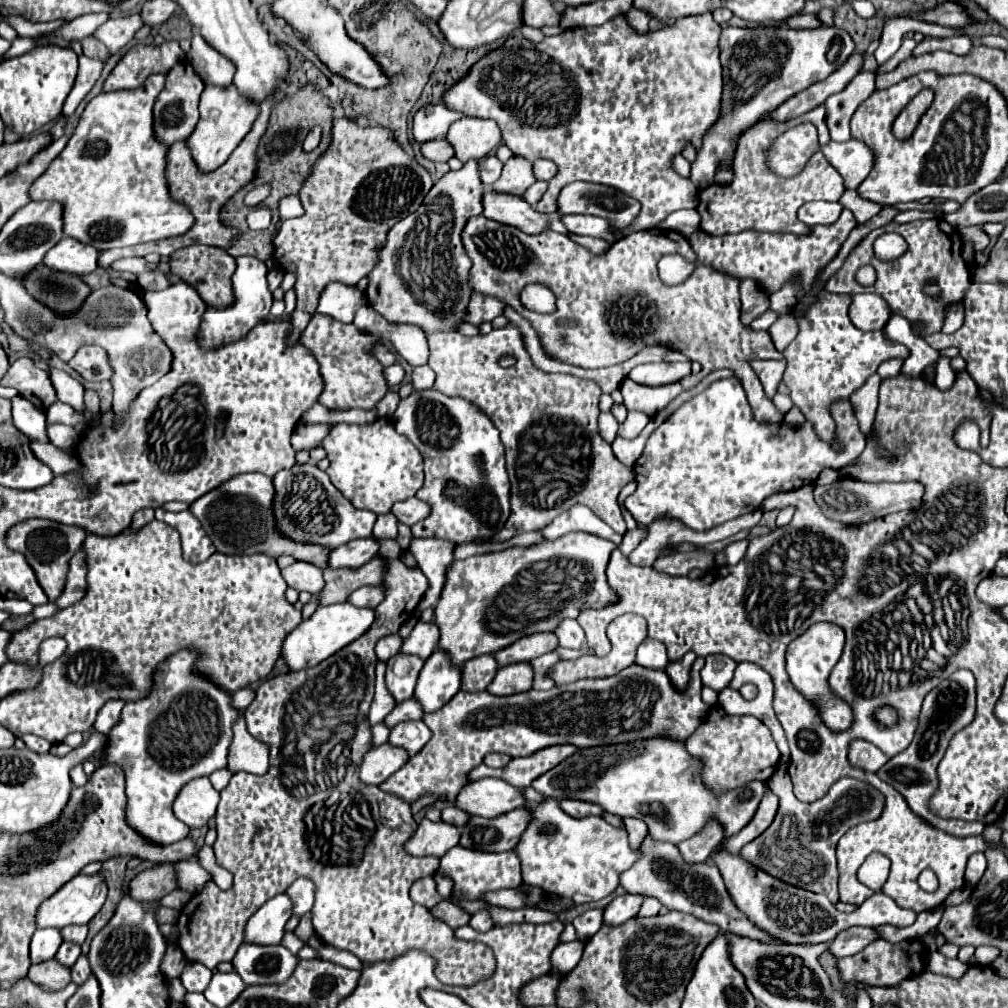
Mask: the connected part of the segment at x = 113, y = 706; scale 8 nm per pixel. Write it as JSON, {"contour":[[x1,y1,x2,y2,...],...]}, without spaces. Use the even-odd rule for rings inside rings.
{"contour":[[119,700,107,702,107,704,101,708,101,712,99,712,97,720,95,720,95,730,97,730,97,732,103,732,103,734,111,732,111,728,113,728,115,724,119,724,121,708,123,708,123,702,119,702]]}

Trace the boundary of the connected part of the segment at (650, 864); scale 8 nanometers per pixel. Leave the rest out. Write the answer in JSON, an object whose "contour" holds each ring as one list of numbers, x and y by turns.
{"contour":[[643,842,639,846,641,858,621,874,621,886,631,894,643,894,657,898,665,908,679,910,685,914,693,914,703,922,717,924,721,932,731,932,743,938,753,938,763,944,787,944,769,932,755,926,739,908,735,908,733,898,727,894,723,886,723,878,717,872,713,862,701,862,701,864,687,864,681,856,677,846,669,842]]}

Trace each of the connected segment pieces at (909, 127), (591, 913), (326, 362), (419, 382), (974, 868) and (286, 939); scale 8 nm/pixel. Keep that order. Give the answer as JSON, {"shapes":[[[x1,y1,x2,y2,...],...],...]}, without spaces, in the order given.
{"shapes":[[[931,90,919,92,919,94,909,102,909,106,897,116,893,134,895,134,899,140,909,138,909,136,913,134,913,130,915,130,915,124,919,122,919,118,923,116,923,112,927,110,927,106,929,106,931,102,933,102,933,92,931,92]],[[593,908,593,910,587,910,583,912,581,916,577,916,573,920,573,926,577,930,577,936,579,940,589,940,589,936,593,936,603,924,603,908]],[[313,314,311,322,301,334,301,342,311,352,315,352,315,358,321,366,325,390,319,396,319,402,323,406,331,410,371,410,387,394,389,384,383,376,383,366,375,360,375,356,371,356,371,348,375,348,375,344,381,344,381,340,375,334,357,328,355,324,337,322,331,316]],[[417,366,413,370,413,388,415,390,429,390,433,388,435,372,429,366]],[[977,852,969,858,965,870,965,884,968,886,977,886,981,880,987,866,987,860,984,853]],[[285,932,285,934,283,934,281,944,283,944,283,946,287,946,293,954,295,954,295,952,299,952,299,950,303,948,303,942,295,936,295,932]]]}

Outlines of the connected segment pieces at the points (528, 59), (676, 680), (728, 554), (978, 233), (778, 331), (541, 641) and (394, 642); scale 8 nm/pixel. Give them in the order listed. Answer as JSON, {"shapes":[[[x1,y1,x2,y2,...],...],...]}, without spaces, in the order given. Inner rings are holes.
{"shapes":[[[705,12,701,16,687,16,677,20,673,26,665,26,657,32,651,34,635,34,635,30,627,24,625,16,615,16,613,20,609,20,603,26,591,26,587,28,571,28,565,30,559,36,551,36,545,38,539,44,533,44,529,40,525,40,521,34,519,36,511,36,507,38,507,42,495,50,491,50,487,56,483,56,481,60,477,60,471,70,457,82,453,84,453,88,447,90,447,94,443,94,443,104,451,110,463,112,465,116,473,116,473,118,491,118,499,124,501,134,505,144,511,148,511,152,515,156,521,156,525,160,535,160,535,158,547,158,551,162,557,164,557,174,551,178,549,182,549,192,545,192,545,196,537,202,537,210,539,212,557,212,557,196,561,192,563,186,583,180,583,182,597,182,597,184,605,184,605,186,613,186,629,196,633,196,635,200,641,202,641,211,639,216,631,224,631,228,623,230,610,228,614,232,617,239,623,236,629,236,631,232,637,230,649,230,649,228,657,228,671,212,681,210,681,208,696,208,699,203,697,196,697,188,695,184,691,184,691,180,681,178,671,162,675,154,681,154,681,150,685,146,693,146,699,152,699,146,703,142,703,136,709,132,711,124,715,124,715,120,719,120,719,112,721,112,721,96,723,96,723,76,721,76,721,62,719,62,719,34,721,34,721,26,713,20,711,12]],[[689,652,689,654,685,654,681,660,669,662,669,666,667,666,667,676,669,676,671,684,675,684,675,688,679,688,679,690,687,688,691,664,695,662,695,658,697,658,697,656,695,656,693,652]],[[739,540,739,542,733,542,725,548,725,558,727,558,727,564,731,564,731,558,743,558,745,556,745,550,747,550,747,540]],[[971,226,971,228,963,228,961,230,965,234,965,240,971,240,975,244,975,250,981,252,989,246,989,236,979,228,979,226]],[[791,310,791,312,779,316,777,322,769,328,771,340,773,340,773,344,775,344,775,348,777,348,779,352,783,352,783,350,789,346,789,342,797,336,797,320,795,320,793,314,795,314,795,312]],[[553,632,531,634,531,636,517,640,515,644,511,644,507,648,495,652,495,658,497,658,499,666,507,666,507,664,515,664,515,662,531,662,533,658,539,658,539,656,555,650,557,646,559,646,559,642]],[[399,634,381,638,381,640,377,642,377,646,375,646,375,650,377,650,377,658,379,658,381,662,387,662,389,658,393,658,395,654,399,654,399,644,401,644,401,642,403,642,403,640,399,638]]]}

